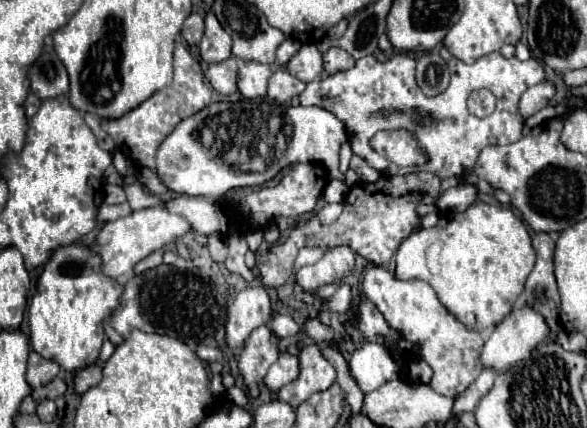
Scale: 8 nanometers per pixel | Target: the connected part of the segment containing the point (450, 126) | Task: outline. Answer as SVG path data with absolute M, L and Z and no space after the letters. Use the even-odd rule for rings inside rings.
M443 50L443 58L451 70L449 88L433 98L427 98L416 81L416 60L407 53L399 53L385 62L365 56L357 60L351 70L331 74L307 84L305 92L299 96L301 106L321 106L331 110L349 130L349 144L353 154L367 160L367 142L379 130L409 130L413 138L419 138L419 148L429 156L423 166L441 178L463 176L473 170L475 160L483 146L493 142L511 144L523 134L523 118L519 118L517 104L521 94L545 80L543 66L531 58L527 62L513 58L503 58L501 52L491 52L481 56L473 64L465 64L459 58ZM487 88L497 96L497 108L487 118L477 118L467 112L467 98L473 90Z

